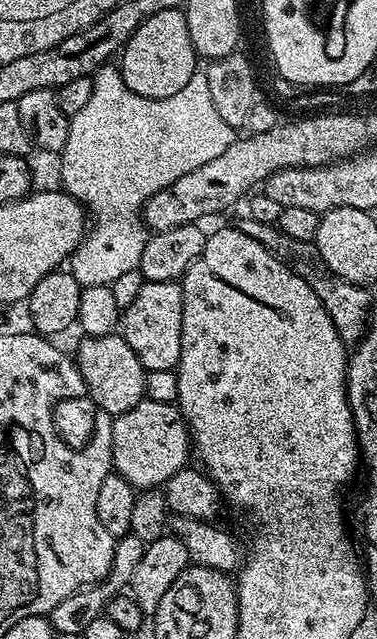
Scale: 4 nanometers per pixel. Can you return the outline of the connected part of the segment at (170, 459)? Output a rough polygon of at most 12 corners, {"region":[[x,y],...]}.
{"region":[[175,403],[114,416],[111,466],[159,489],[193,455]]}

